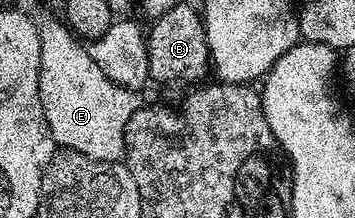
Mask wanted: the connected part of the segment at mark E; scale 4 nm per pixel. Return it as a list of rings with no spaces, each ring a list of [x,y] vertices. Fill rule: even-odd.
[[[63,20],[40,21],[40,98],[52,138],[61,150],[73,149],[90,159],[120,161],[130,115],[141,108],[137,94],[116,85],[94,63],[87,48]]]

